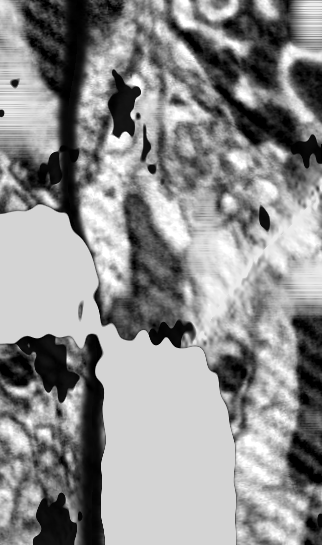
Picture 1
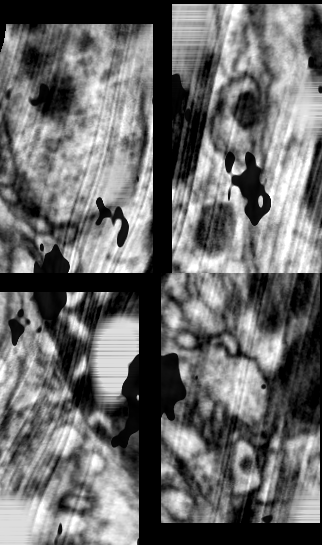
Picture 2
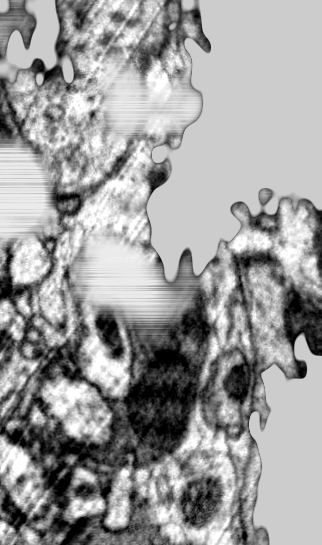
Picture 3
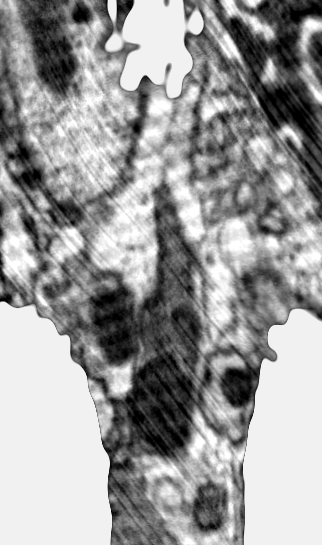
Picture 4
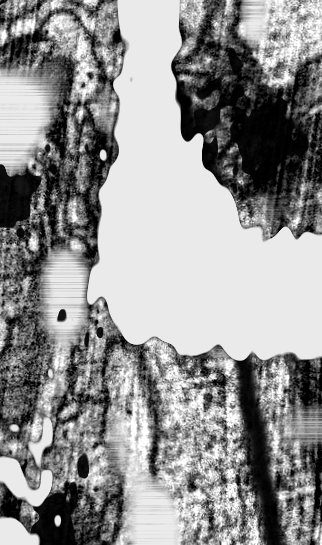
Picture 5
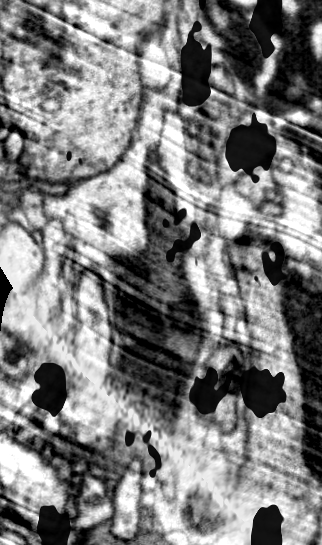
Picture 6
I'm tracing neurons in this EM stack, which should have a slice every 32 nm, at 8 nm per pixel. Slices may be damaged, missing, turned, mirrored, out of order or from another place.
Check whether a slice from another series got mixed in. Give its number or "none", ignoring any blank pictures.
5

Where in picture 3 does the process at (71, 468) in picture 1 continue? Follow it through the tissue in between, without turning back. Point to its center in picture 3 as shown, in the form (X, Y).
(37, 418)

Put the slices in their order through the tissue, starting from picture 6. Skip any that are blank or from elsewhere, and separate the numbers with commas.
6, 3, 2, 4, 1

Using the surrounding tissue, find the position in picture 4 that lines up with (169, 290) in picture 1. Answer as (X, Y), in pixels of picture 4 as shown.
(184, 284)

